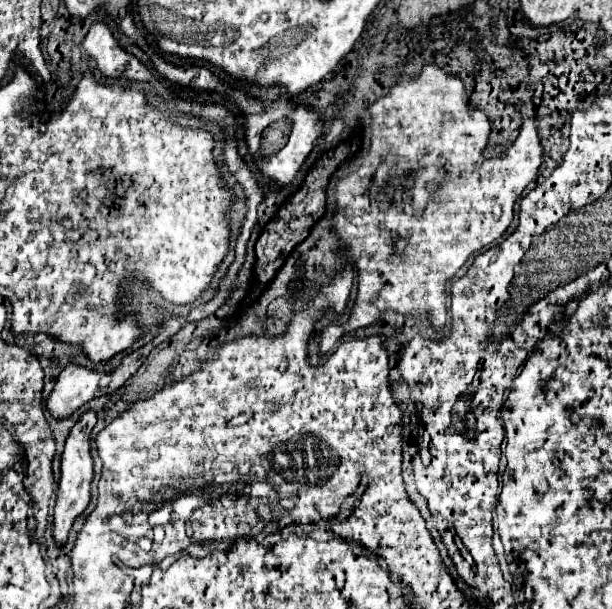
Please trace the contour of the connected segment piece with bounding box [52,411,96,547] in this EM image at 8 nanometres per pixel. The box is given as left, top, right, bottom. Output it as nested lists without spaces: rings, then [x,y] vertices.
[[[86,411],[80,421],[72,427],[68,439],[66,439],[66,447],[62,453],[62,463],[60,463],[60,481],[58,481],[58,495],[56,495],[56,505],[54,505],[54,541],[56,545],[64,547],[66,539],[68,539],[68,531],[74,523],[74,519],[78,515],[84,513],[84,509],[88,507],[92,495],[90,495],[90,483],[94,477],[94,465],[92,465],[92,455],[90,455],[90,433],[92,427],[96,425],[96,413],[94,411]]]

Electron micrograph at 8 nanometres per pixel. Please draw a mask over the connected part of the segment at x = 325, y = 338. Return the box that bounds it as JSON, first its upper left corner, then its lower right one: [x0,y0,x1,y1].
[320,325,340,353]

